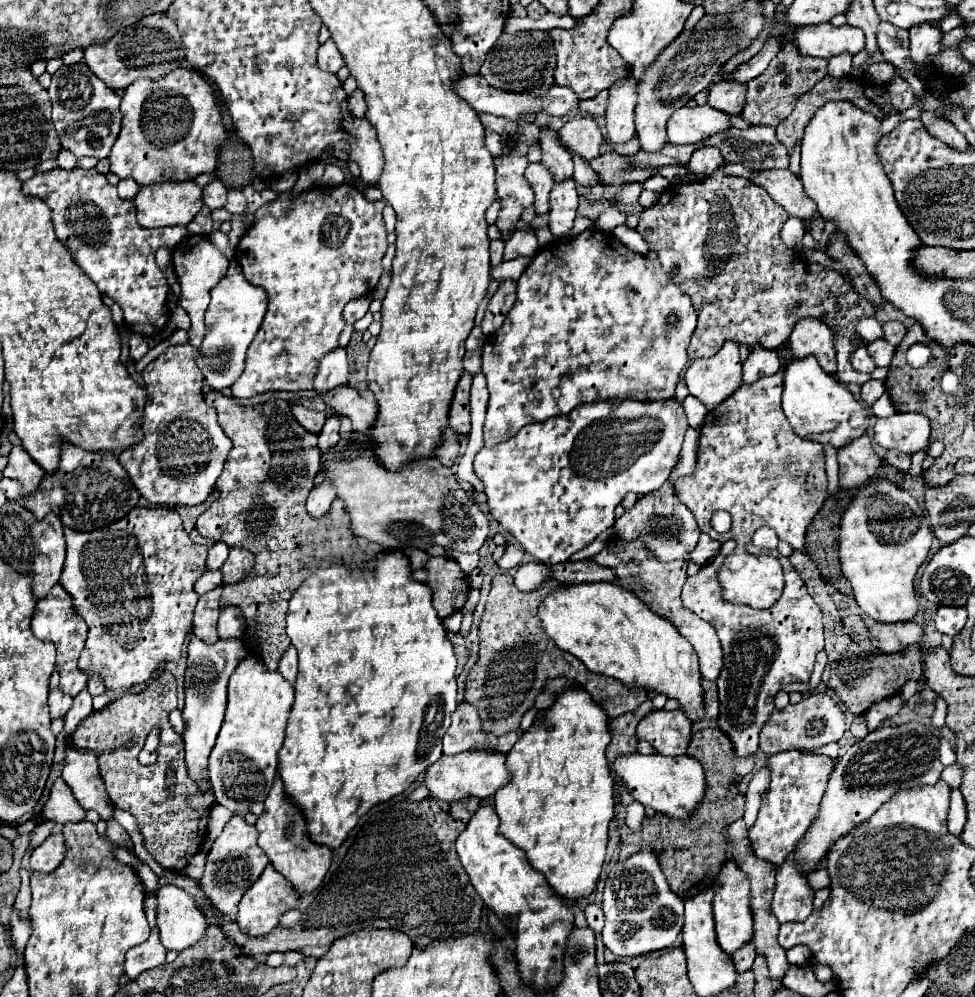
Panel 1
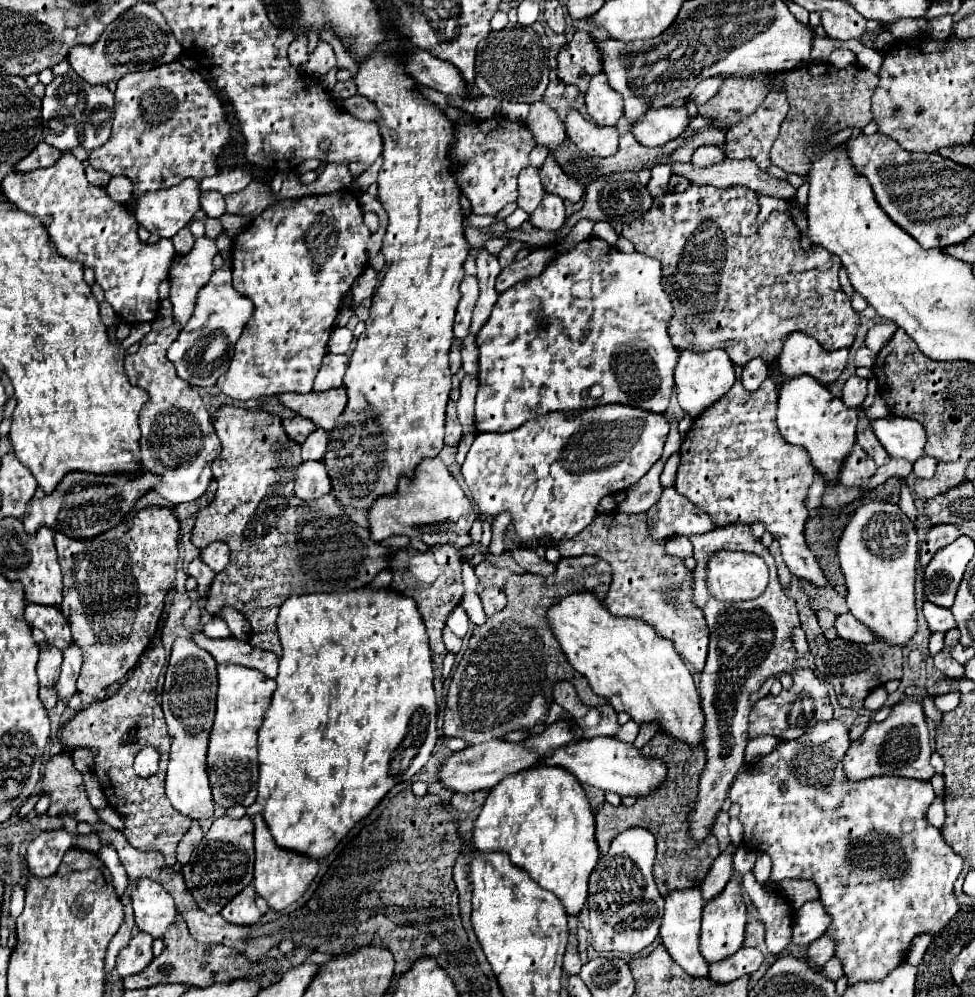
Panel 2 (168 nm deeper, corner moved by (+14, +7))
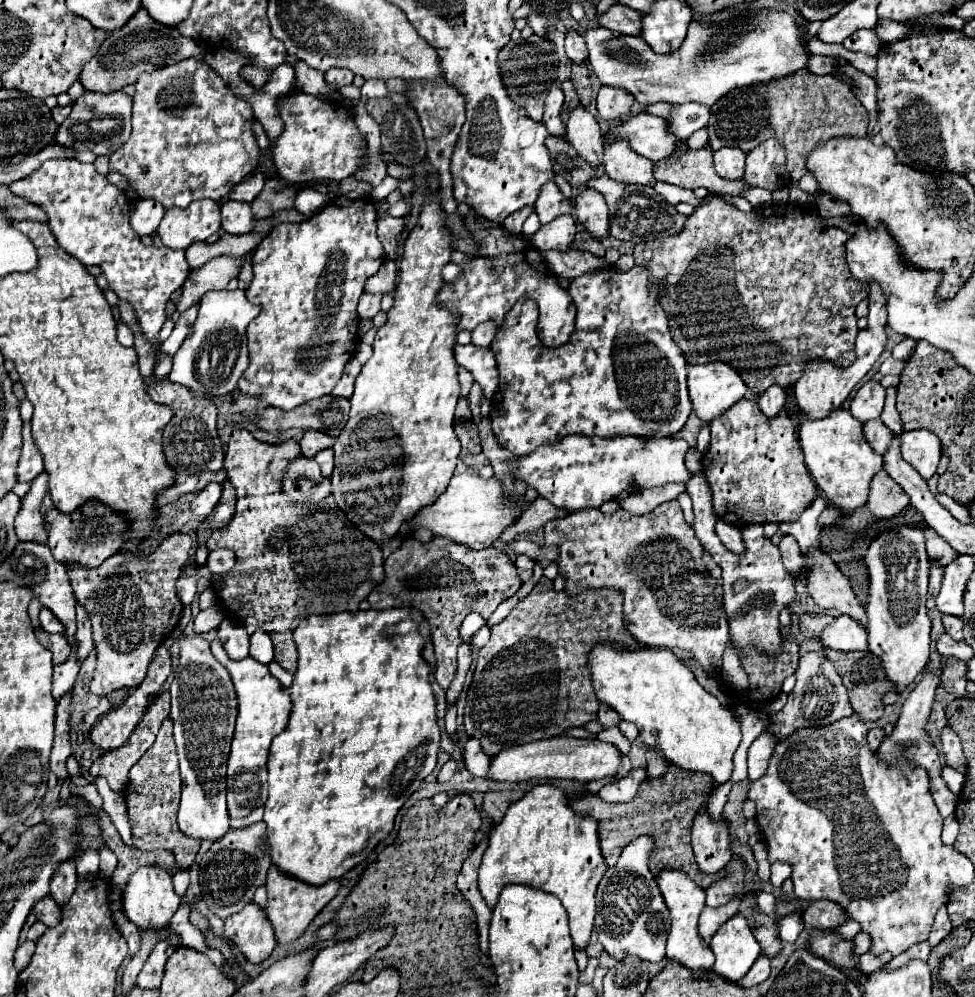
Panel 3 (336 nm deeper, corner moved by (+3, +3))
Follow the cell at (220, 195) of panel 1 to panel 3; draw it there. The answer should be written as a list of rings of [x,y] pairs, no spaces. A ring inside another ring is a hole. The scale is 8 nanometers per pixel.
[[[227,201],[221,207],[223,217],[223,231],[231,235],[245,235],[251,233],[255,227],[255,217],[249,203],[243,201]]]

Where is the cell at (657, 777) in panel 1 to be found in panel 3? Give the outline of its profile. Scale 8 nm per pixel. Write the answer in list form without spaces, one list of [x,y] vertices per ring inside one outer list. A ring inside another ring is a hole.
[[[551,737],[533,741],[527,745],[511,747],[491,759],[489,773],[493,781],[527,781],[527,779],[573,779],[589,783],[605,775],[615,775],[621,763],[621,753],[615,745],[599,739],[575,739],[575,737]]]

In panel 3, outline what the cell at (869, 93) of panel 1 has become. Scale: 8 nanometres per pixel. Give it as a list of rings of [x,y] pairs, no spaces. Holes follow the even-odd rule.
[[[807,69],[791,73],[789,77],[781,77],[781,81],[769,81],[769,85],[753,85],[753,89],[733,89],[733,93],[727,93],[711,107],[709,117],[709,147],[713,151],[721,147],[739,147],[745,153],[753,151],[761,141],[767,141],[769,137],[777,137],[777,141],[783,143],[785,155],[787,155],[787,169],[793,181],[799,181],[803,175],[807,175],[805,169],[805,157],[813,149],[813,145],[819,145],[821,141],[829,141],[833,137],[867,137],[867,111],[859,103],[859,99],[853,95],[847,83],[843,83],[837,75],[813,75]]]

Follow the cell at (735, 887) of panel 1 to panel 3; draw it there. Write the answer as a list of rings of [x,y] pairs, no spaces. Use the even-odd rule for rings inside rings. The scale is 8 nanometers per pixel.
[[[735,915],[725,921],[711,939],[715,953],[713,971],[729,981],[739,981],[761,955],[759,943],[745,917]]]

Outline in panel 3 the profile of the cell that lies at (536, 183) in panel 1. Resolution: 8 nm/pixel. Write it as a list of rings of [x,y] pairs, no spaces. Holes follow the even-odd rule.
[[[549,181],[541,193],[539,193],[539,199],[535,203],[535,211],[539,215],[539,221],[541,225],[553,221],[555,217],[561,217],[561,215],[571,215],[573,213],[573,205],[569,199],[563,197],[563,193],[559,191],[559,187]]]

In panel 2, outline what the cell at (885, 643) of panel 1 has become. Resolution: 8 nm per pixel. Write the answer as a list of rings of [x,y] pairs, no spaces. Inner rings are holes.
[[[852,613],[838,615],[836,631],[842,639],[848,639],[848,641],[854,641],[854,643],[876,643],[878,641],[874,637],[874,633],[870,633],[870,629],[866,629],[858,619],[852,617]]]

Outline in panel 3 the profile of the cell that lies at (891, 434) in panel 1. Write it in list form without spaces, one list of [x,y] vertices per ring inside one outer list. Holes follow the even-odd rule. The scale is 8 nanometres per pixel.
[[[915,429],[915,431],[907,431],[901,433],[901,453],[903,459],[913,465],[913,469],[925,479],[929,481],[939,465],[941,459],[941,443],[937,439],[937,435],[929,433],[927,429]]]

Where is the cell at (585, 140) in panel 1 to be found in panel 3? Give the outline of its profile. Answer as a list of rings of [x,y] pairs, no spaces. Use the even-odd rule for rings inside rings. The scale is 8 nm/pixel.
[[[615,141],[611,145],[605,145],[605,169],[607,175],[619,183],[629,185],[655,185],[653,179],[653,163],[629,147],[625,141]]]

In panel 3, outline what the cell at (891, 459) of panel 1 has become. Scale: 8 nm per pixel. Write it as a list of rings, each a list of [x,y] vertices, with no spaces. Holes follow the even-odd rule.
[[[873,419],[873,421],[863,423],[863,433],[865,433],[865,439],[867,439],[867,443],[871,445],[871,449],[873,449],[875,453],[879,453],[879,455],[885,453],[887,445],[889,445],[891,439],[893,439],[891,429],[885,427],[881,419]]]

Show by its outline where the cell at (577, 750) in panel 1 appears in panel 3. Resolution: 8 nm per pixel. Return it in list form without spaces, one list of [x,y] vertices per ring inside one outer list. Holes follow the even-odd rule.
[[[537,785],[533,787],[521,801],[513,803],[507,809],[507,815],[499,825],[493,825],[489,835],[489,847],[483,855],[483,863],[479,867],[479,891],[483,899],[487,901],[489,909],[497,903],[497,897],[501,895],[501,889],[505,885],[529,885],[535,889],[541,889],[545,893],[551,893],[561,899],[567,915],[569,915],[569,929],[575,949],[585,949],[593,931],[593,919],[595,919],[595,889],[607,871],[605,859],[599,849],[599,835],[597,835],[597,823],[589,817],[579,817],[573,813],[573,809],[567,805],[567,797],[561,789],[553,785]]]

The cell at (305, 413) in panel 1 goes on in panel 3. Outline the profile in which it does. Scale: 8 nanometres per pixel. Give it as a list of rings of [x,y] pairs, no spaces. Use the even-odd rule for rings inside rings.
[[[307,431],[305,433],[305,437],[301,439],[301,453],[305,455],[305,457],[313,457],[317,451],[321,451],[323,447],[327,449],[327,447],[333,447],[333,443],[335,443],[335,439],[331,439],[329,435],[321,435],[319,431]]]

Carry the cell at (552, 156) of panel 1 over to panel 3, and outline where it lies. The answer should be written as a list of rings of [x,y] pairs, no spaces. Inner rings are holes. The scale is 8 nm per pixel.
[[[585,189],[575,199],[575,213],[579,223],[595,237],[603,239],[609,235],[609,209],[601,193],[595,189]]]

